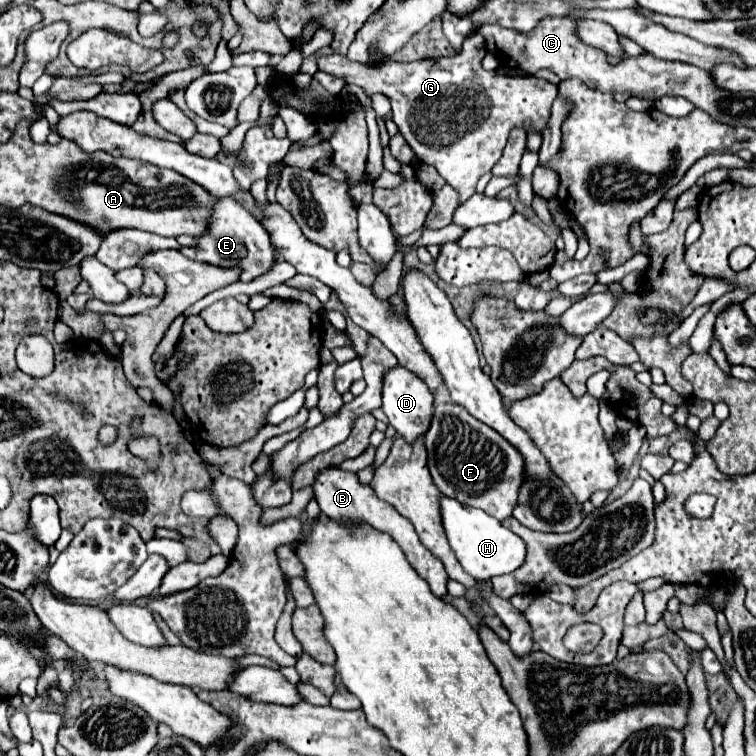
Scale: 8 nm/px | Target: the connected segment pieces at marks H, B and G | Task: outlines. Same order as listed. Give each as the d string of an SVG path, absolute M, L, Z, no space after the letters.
M442 496L440 498L440 516L442 516L442 528L448 538L448 544L452 552L456 554L462 568L474 578L474 580L490 580L498 574L508 574L522 566L526 556L526 546L520 542L520 538L502 526L496 518L488 516L480 508L464 506L456 502L454 498Z
M328 466L326 470L320 470L316 474L316 480L312 484L314 488L314 496L320 504L320 510L330 516L332 520L354 520L354 522L368 522L370 526L390 534L398 546L402 548L402 552L406 554L408 562L412 564L412 568L428 582L430 590L436 596L446 596L446 580L448 574L442 566L442 562L432 556L432 552L428 552L428 548L418 540L418 534L414 532L412 524L408 520L404 520L404 516L400 516L392 506L388 506L386 502L380 502L372 490L370 484L360 484L356 474L348 474L348 470L340 470L338 466Z
M476 32L470 38L466 38L462 52L452 58L418 60L408 64L386 60L382 66L364 66L360 62L348 60L346 56L328 54L328 56L318 56L318 70L338 76L346 84L356 84L364 90L386 94L392 102L392 120L398 126L404 140L408 142L408 146L414 150L416 158L422 164L434 166L436 172L446 180L446 184L462 192L462 200L466 200L474 194L478 178L490 172L492 166L500 160L502 150L508 142L508 134L514 128L522 128L526 132L538 132L538 134L546 130L552 102L556 100L558 94L558 86L546 80L538 80L534 76L520 78L520 76L492 74L482 68L482 56L484 56L484 38L480 32Z

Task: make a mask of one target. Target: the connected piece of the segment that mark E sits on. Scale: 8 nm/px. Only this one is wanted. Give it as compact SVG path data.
M220 198L216 204L216 210L210 218L210 230L206 236L200 238L196 248L186 248L186 256L192 260L208 262L214 266L236 266L240 270L240 280L250 282L256 276L264 274L274 264L274 252L268 240L268 232L262 230L260 222L252 212L248 212L240 202L234 198Z

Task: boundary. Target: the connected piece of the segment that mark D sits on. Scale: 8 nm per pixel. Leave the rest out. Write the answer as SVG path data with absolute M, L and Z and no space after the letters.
M394 366L392 370L386 370L382 378L382 410L388 416L394 430L402 438L406 438L406 442L414 442L420 434L428 430L434 412L432 406L434 406L434 396L424 380L420 380L404 366Z

